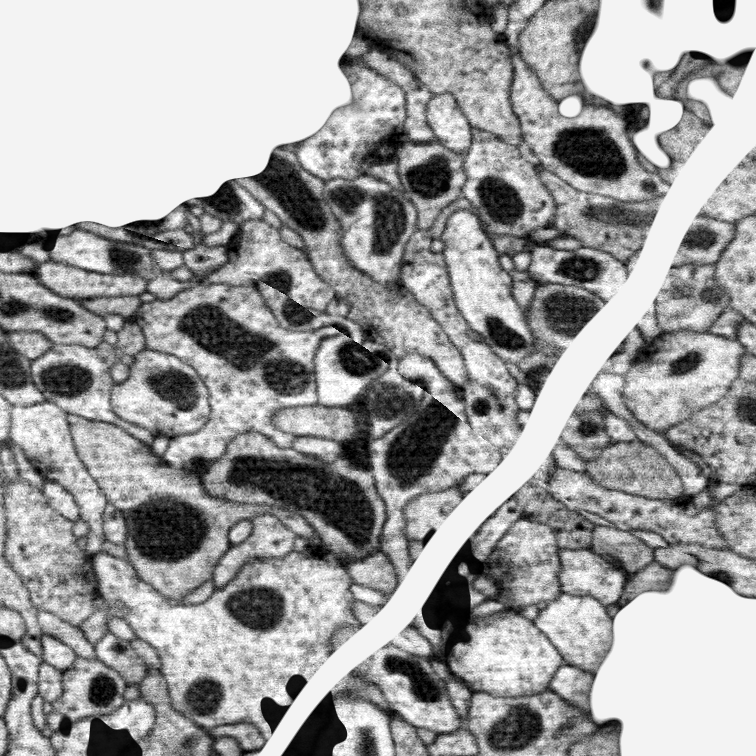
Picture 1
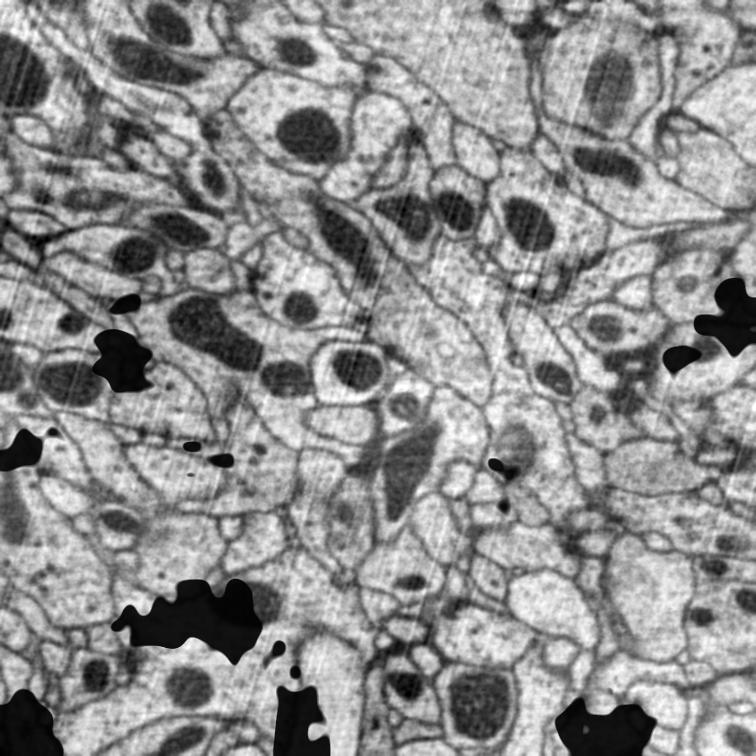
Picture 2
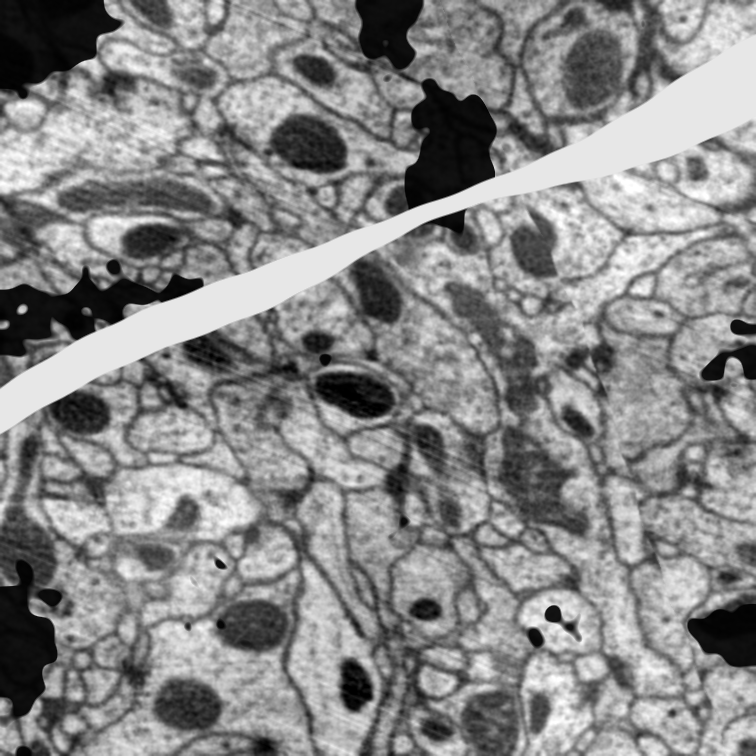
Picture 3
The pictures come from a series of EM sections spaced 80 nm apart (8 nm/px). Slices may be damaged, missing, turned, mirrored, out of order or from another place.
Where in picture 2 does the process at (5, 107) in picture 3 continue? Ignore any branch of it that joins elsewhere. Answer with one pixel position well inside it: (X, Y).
(35, 131)

